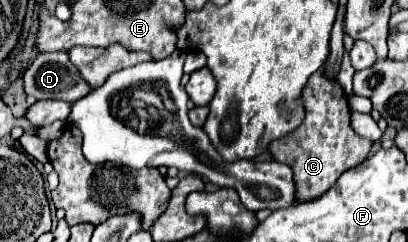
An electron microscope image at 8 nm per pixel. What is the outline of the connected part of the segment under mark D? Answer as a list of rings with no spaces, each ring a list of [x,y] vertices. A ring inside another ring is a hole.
[[[67,52],[39,54],[23,72],[23,88],[35,100],[65,102],[75,102],[93,90],[77,66],[73,66]]]

